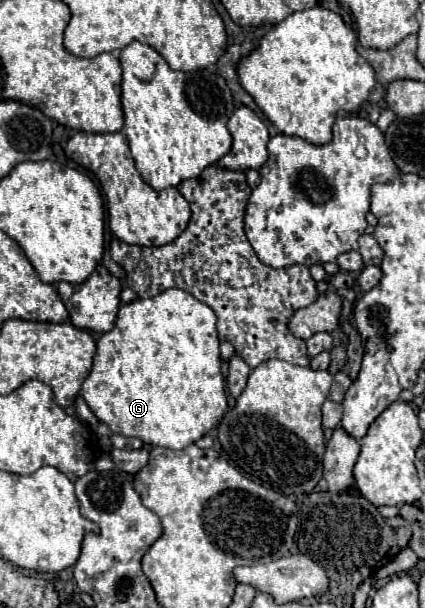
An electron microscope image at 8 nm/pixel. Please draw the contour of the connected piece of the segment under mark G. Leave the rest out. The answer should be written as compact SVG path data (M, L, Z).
M178 288L164 290L154 298L138 298L130 304L122 304L116 326L98 340L94 368L82 384L82 398L96 418L108 424L116 434L134 436L148 446L170 450L182 450L194 444L218 426L228 410L214 312L192 294Z

